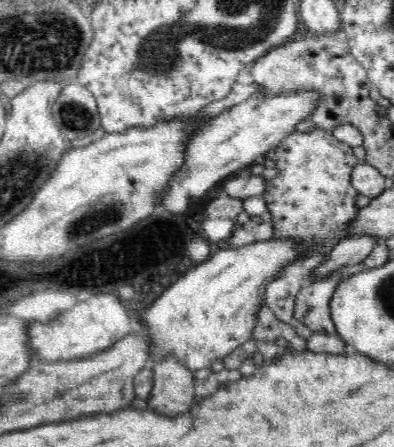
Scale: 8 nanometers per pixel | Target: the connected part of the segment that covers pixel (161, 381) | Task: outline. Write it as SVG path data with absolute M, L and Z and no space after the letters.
M170 354L148 365L153 371L149 408L167 417L181 414L195 402L194 373Z

